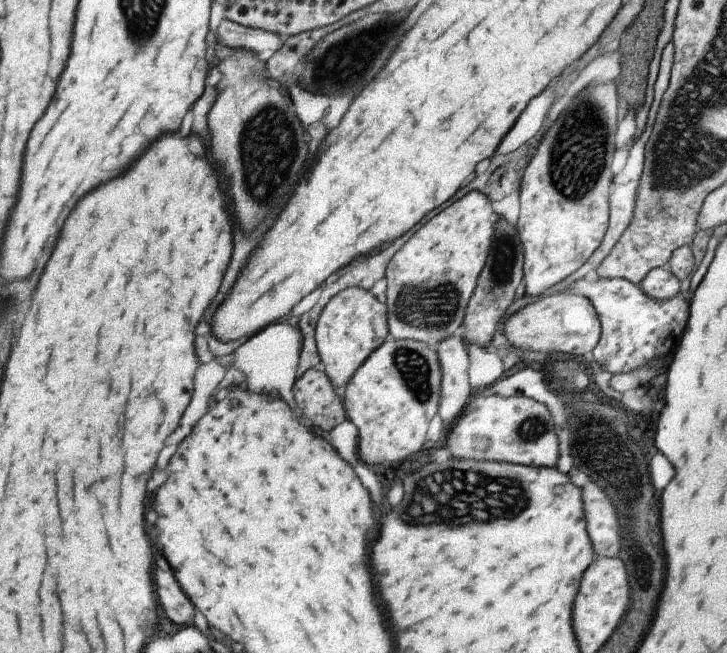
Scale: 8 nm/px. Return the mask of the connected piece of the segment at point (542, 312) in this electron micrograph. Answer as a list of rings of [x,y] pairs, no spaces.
[[[559,292],[512,308],[503,322],[503,333],[511,346],[520,352],[563,352],[564,356],[588,359],[601,337],[601,322],[594,305],[574,292]]]

